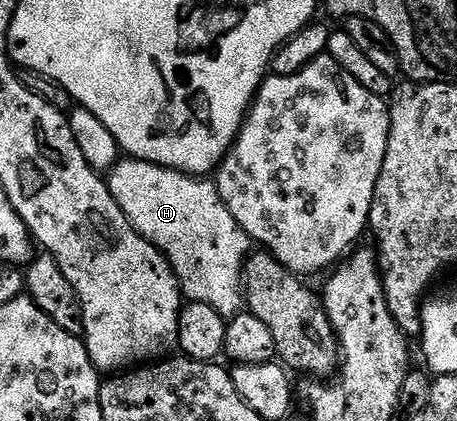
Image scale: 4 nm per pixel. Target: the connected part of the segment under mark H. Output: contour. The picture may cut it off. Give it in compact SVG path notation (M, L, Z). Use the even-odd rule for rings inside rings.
M122 159L110 170L108 184L134 230L169 259L187 302L208 303L212 311L220 311L227 319L243 308L244 270L252 242L232 219L213 180L162 169L147 161Z

